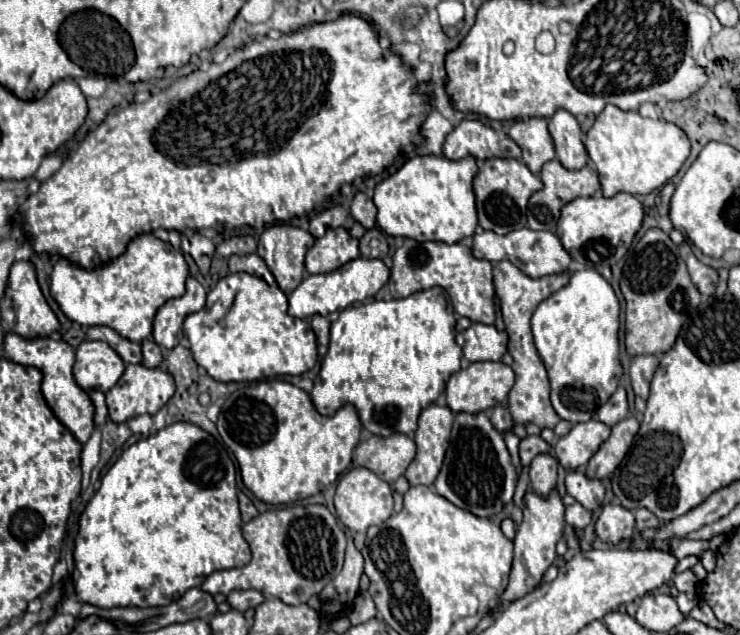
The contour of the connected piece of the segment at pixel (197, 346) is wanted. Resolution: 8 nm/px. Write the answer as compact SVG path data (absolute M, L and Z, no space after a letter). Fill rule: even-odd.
M236 272L236 274L230 274L226 278L220 278L216 288L208 292L208 300L206 300L206 306L200 310L200 312L192 312L186 316L184 320L184 334L188 336L190 340L190 350L194 354L194 360L218 382L256 382L256 380L268 380L272 376L284 376L284 374L290 374L290 376L298 376L298 374L304 374L306 370L314 368L318 360L317 339L312 332L312 326L306 322L306 320L300 320L300 318L292 318L287 312L288 310L288 298L279 287L272 288L268 286L264 280L260 280L258 276L252 276L252 274L246 274L246 272Z

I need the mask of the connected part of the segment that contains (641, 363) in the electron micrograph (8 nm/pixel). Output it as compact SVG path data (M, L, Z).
M634 356L632 358L630 380L632 380L634 394L640 396L642 400L648 398L650 382L652 382L652 376L654 376L656 368L658 368L658 358L656 356Z

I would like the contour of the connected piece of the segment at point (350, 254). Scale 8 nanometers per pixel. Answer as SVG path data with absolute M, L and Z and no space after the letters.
M330 228L308 250L306 270L310 274L332 272L332 270L340 268L340 264L346 264L348 260L354 260L358 256L360 256L358 240L352 238L350 232L344 228Z

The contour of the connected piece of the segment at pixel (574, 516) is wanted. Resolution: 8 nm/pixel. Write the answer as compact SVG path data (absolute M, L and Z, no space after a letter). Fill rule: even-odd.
M578 502L566 508L564 518L566 518L566 524L570 524L574 528L586 528L590 524L590 512L584 510Z

